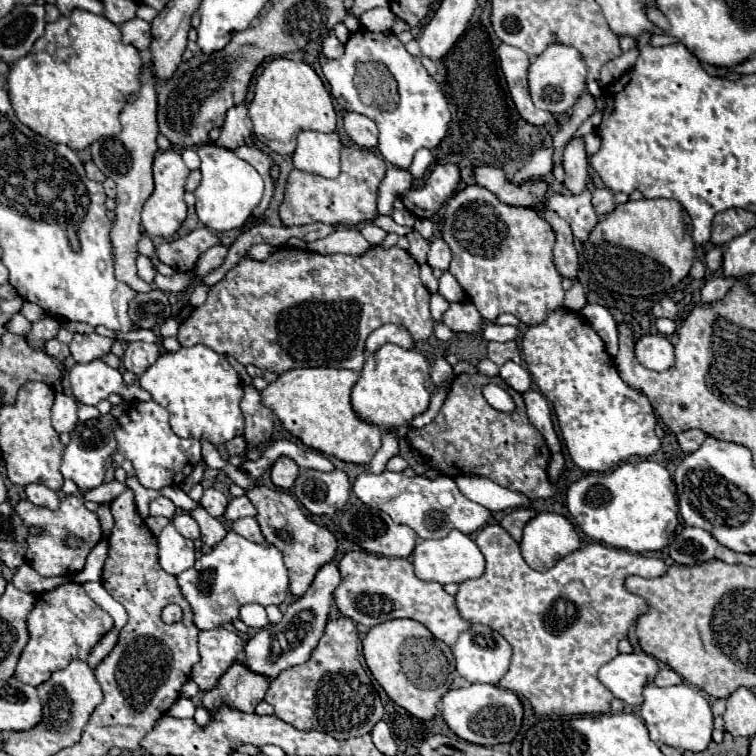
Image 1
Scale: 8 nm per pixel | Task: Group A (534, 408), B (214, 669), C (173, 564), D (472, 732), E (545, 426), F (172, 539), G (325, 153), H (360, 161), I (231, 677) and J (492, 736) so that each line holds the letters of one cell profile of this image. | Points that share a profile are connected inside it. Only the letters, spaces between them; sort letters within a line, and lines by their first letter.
A E
B
C F
D J
G
H
I

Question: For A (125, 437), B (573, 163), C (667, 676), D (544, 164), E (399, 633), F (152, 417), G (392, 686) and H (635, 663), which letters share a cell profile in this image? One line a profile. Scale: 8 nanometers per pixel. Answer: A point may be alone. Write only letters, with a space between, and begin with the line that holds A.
A F
B
C
D
E G
H

